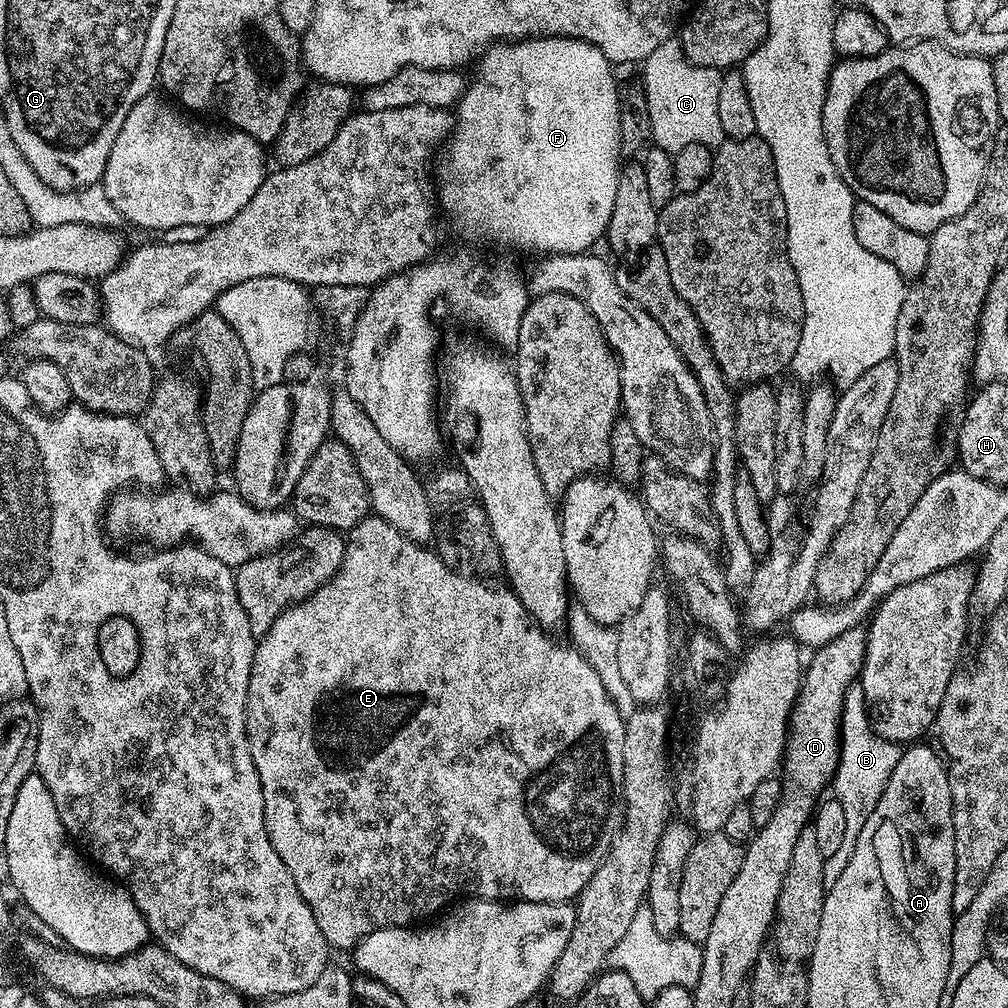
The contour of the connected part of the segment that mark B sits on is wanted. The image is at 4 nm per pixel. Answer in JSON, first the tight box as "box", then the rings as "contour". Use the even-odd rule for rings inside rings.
{"box":[824,683,901,888],"contour":[[[859,683],[851,684],[844,696],[844,713],[840,715],[840,765],[834,777],[834,799],[842,802],[842,811],[846,817],[846,834],[842,847],[835,854],[830,854],[824,861],[824,887],[832,888],[838,882],[842,870],[846,870],[846,862],[850,862],[850,854],[854,854],[854,846],[858,842],[858,834],[862,826],[866,826],[866,818],[878,806],[882,798],[882,790],[886,790],[886,782],[890,782],[890,774],[894,774],[894,766],[898,766],[901,745],[883,740],[872,729],[868,720],[868,708],[864,691]]]}

